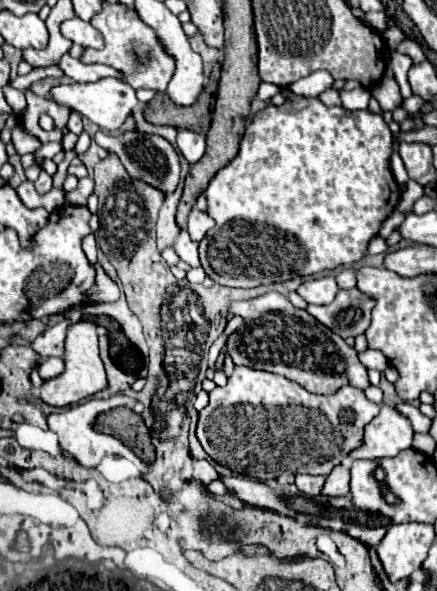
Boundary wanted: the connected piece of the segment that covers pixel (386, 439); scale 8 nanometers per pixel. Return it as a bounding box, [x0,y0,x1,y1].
[350,406,412,460]

